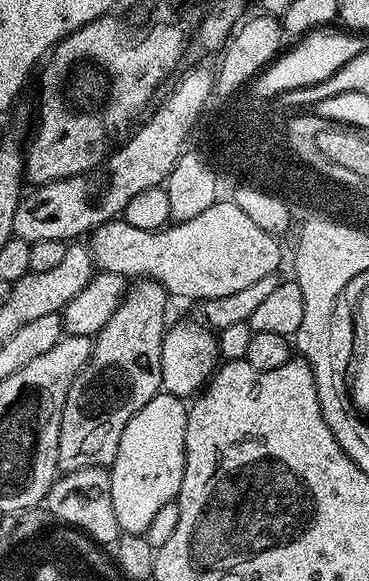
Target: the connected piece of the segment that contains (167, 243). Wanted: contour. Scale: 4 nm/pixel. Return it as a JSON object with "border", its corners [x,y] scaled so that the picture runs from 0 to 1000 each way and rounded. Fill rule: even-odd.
{"border":[[[588,344],[558,365],[526,372],[526,379],[458,386],[439,396],[363,392],[350,382],[306,379],[279,382],[244,404],[249,448],[263,466],[309,468],[341,482],[409,482],[444,494],[458,508],[539,516],[656,503],[656,496],[678,496],[678,489],[710,482],[710,475],[748,472],[759,458],[759,423],[748,417],[756,417],[751,404],[699,392],[626,344]]]}

